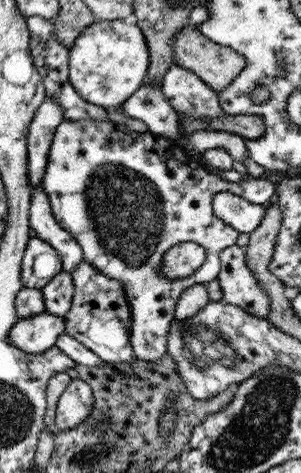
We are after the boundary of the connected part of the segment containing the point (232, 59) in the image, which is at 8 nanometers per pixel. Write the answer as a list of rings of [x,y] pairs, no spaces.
[[[192,23],[177,30],[178,34],[172,43],[176,65],[192,71],[216,92],[225,89],[246,66],[246,59],[240,53],[205,38],[198,27]]]

